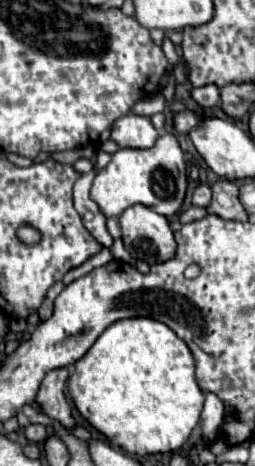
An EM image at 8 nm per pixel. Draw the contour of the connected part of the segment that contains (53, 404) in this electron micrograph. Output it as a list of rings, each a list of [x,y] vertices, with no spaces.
[[[59,368],[59,370],[49,372],[45,376],[41,388],[39,388],[39,394],[37,394],[35,402],[39,404],[41,414],[45,414],[45,416],[49,416],[53,420],[59,420],[67,428],[73,428],[75,420],[73,420],[69,404],[67,404],[67,400],[63,396],[63,388],[65,388],[67,378],[69,378],[67,368]]]

